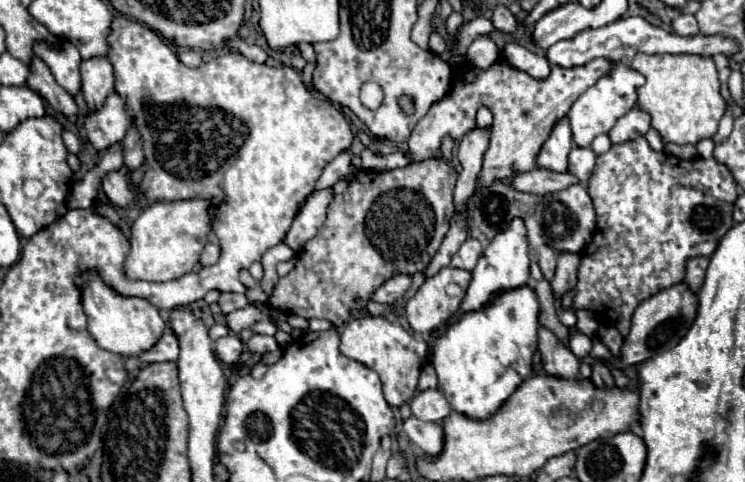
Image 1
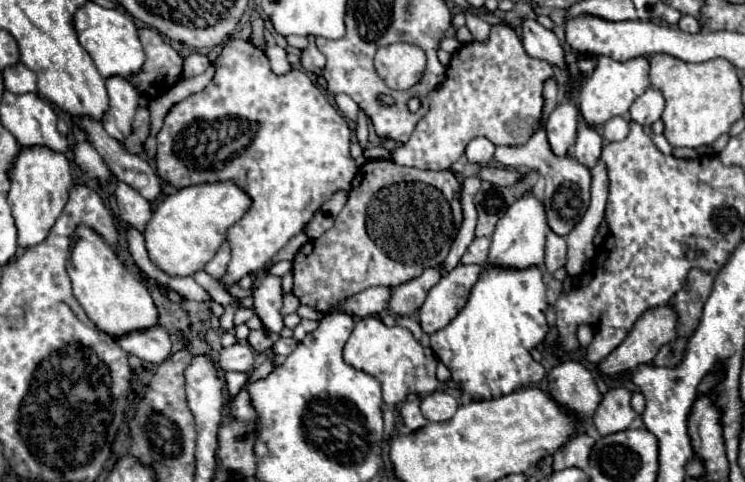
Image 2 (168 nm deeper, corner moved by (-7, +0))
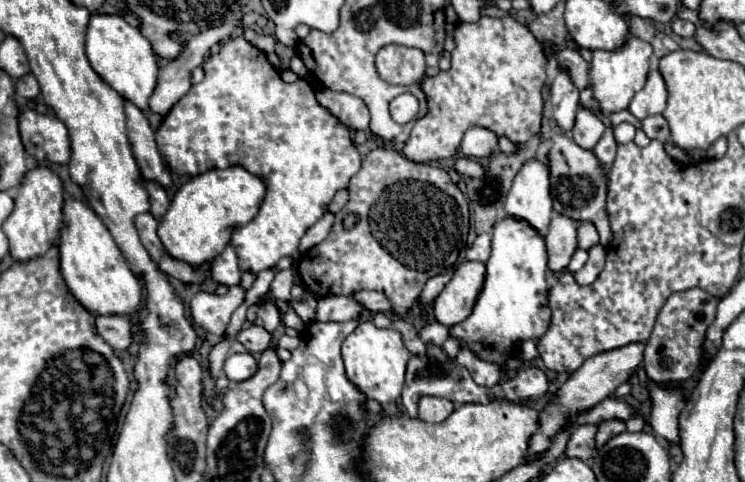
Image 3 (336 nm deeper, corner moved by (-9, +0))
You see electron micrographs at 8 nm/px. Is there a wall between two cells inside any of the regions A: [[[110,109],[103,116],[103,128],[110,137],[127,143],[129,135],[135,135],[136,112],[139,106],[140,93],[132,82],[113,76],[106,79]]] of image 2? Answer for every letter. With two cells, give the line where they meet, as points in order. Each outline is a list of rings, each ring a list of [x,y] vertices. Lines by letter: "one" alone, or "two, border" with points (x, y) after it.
A: one

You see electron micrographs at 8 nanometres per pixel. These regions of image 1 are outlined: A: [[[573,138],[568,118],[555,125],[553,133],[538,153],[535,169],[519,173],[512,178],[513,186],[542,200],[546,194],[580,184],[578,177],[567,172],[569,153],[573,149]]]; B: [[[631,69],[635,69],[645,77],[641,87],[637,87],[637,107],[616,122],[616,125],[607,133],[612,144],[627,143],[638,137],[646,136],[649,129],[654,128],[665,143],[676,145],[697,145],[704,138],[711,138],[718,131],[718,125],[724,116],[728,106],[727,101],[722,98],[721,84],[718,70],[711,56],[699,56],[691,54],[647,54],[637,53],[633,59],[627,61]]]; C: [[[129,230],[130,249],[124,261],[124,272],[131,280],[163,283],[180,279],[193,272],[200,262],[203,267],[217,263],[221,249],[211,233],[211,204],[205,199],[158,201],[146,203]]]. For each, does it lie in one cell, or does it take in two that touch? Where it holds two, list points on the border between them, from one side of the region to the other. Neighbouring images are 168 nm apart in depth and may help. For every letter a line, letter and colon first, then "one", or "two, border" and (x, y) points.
A: two, border (535, 167), (547, 168), (550, 171), (556, 172), (566, 172)
B: two, border (637, 105), (639, 109), (644, 110), (649, 115), (651, 127)
C: two, border (210, 232), (208, 240), (199, 254), (199, 261)

